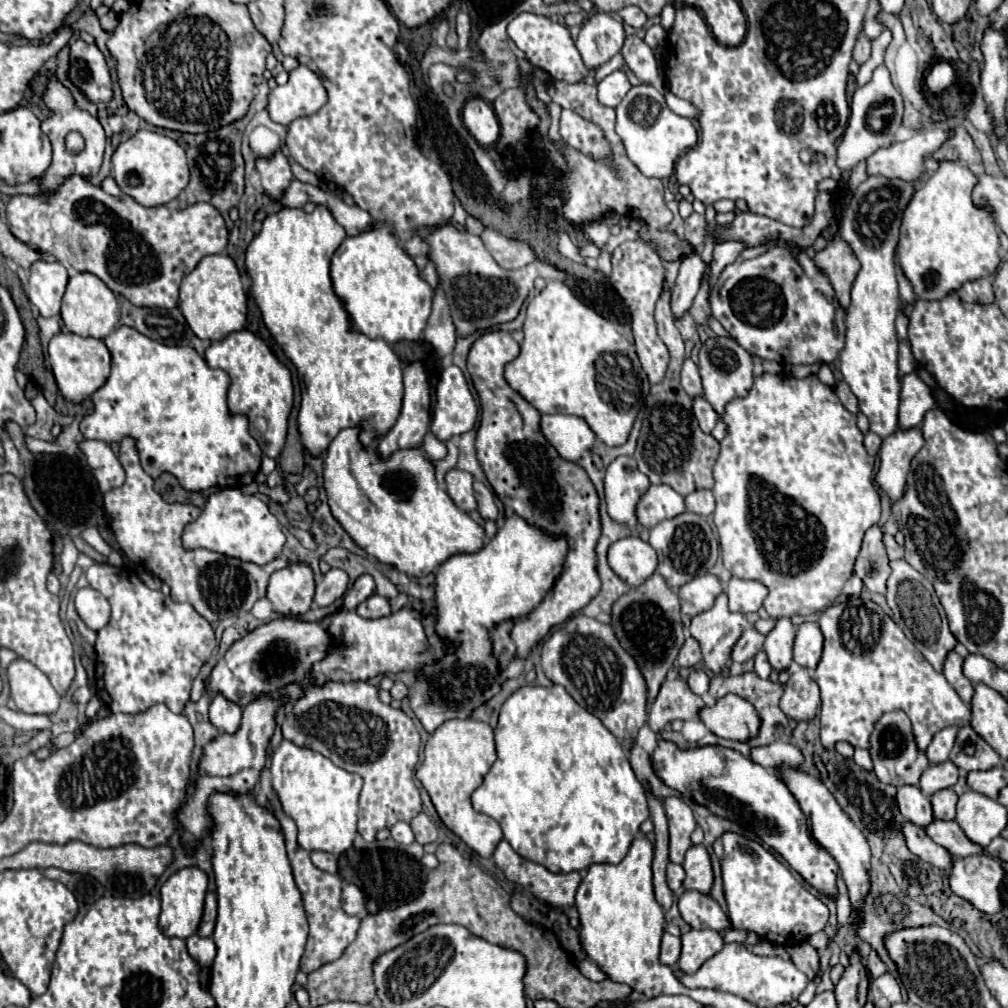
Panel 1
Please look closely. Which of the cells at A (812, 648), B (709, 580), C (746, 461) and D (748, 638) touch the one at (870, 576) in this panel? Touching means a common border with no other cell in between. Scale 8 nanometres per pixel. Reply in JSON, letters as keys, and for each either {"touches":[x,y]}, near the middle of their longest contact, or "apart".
{"A":"apart","B":"apart","C":{"touches":[861,545]},"D":"apart"}

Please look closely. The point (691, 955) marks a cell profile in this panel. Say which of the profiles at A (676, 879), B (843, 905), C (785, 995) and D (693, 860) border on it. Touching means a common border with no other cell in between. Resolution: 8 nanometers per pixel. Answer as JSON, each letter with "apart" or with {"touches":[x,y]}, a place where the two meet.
{"A":"apart","B":"apart","C":{"touches":[701,965]},"D":"apart"}

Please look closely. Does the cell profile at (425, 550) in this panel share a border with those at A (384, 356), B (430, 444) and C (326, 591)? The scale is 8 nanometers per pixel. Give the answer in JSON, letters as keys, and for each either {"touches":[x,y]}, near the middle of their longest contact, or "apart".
{"A":{"touches":[346,428]},"B":{"touches":[426,454]},"C":"apart"}

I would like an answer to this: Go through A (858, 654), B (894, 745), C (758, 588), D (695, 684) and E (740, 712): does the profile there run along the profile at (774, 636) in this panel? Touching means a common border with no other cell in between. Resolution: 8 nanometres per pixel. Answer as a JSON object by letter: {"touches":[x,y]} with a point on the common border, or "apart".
{"A":"apart","B":"apart","C":"apart","D":"apart","E":"apart"}

